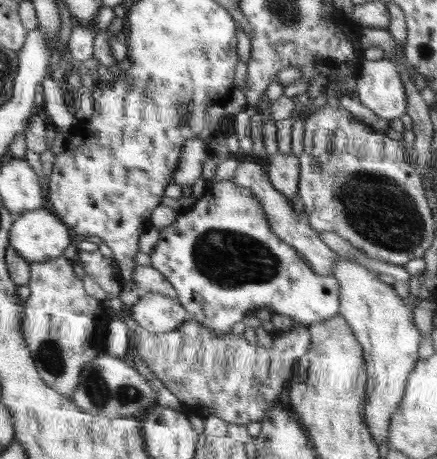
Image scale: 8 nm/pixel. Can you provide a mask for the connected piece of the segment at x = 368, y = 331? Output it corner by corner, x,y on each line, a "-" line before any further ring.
337,255
331,274
339,282
339,313
364,351
366,365
365,419
375,443
388,442
390,417
398,410
408,375
419,361
421,336
412,307
396,293
393,285
378,279
378,273
353,259

